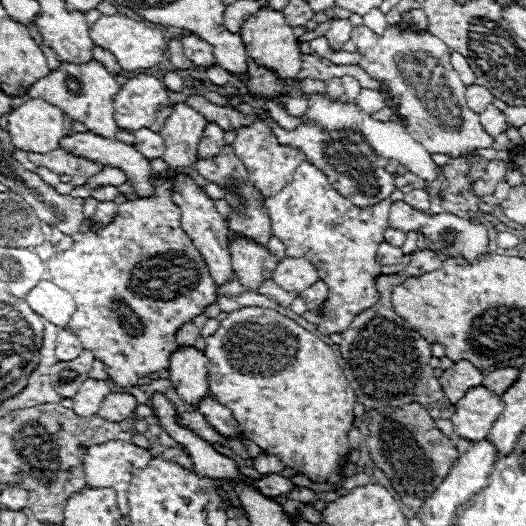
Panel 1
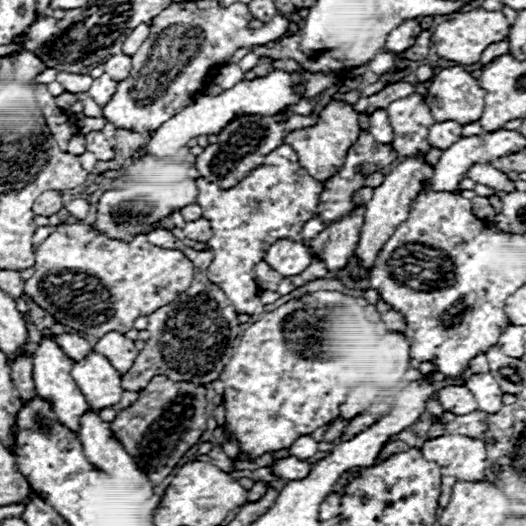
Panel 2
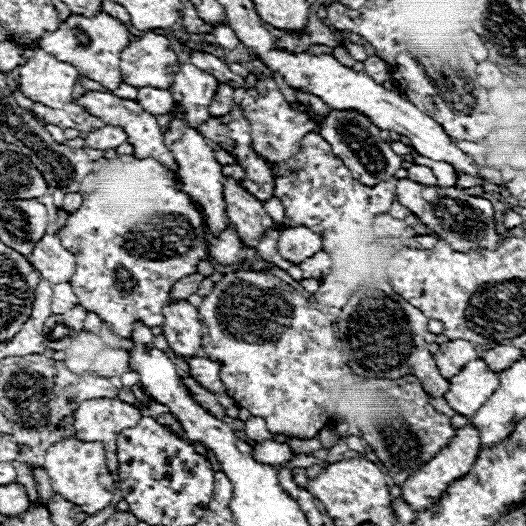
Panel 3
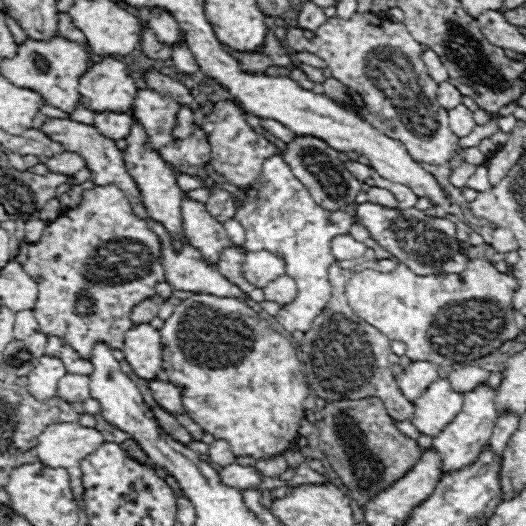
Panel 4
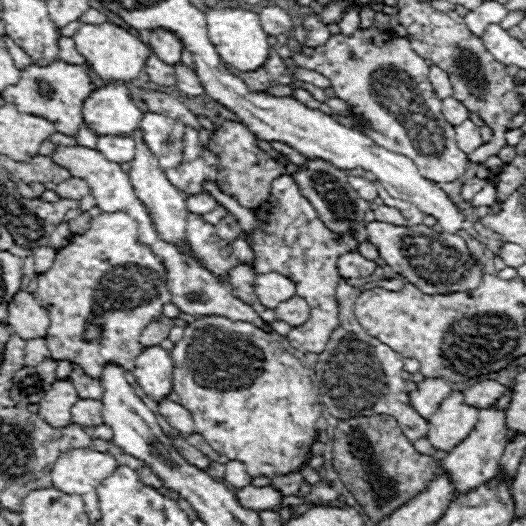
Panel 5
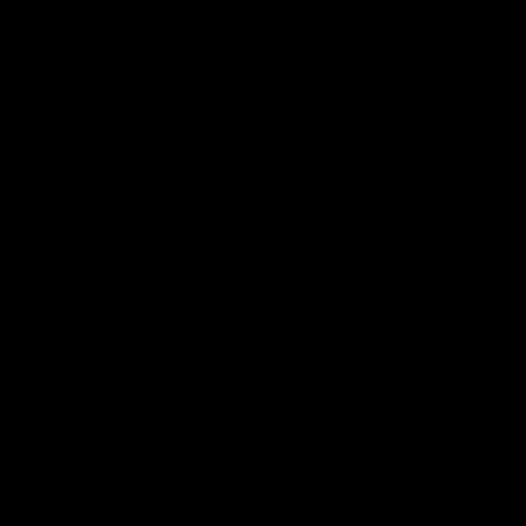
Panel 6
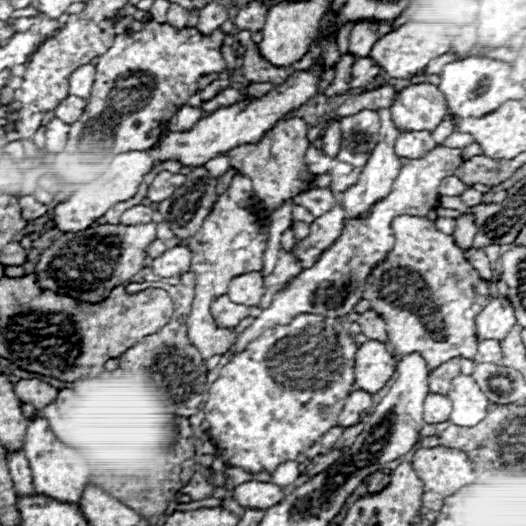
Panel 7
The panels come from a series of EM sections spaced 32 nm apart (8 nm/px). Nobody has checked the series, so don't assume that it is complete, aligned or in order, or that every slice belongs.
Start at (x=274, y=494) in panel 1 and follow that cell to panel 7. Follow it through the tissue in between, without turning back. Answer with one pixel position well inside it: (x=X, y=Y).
(x=262, y=496)

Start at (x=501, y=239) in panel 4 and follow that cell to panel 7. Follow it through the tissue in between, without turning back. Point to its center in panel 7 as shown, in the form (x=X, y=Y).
(x=13, y=255)

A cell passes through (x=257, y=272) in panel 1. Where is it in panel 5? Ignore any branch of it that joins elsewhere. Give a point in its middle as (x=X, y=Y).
(x=218, y=257)

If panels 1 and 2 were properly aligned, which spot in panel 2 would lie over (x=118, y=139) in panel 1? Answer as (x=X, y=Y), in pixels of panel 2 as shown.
(x=475, y=134)

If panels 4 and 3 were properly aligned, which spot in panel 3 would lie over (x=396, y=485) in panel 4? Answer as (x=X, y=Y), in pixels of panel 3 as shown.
(x=432, y=463)

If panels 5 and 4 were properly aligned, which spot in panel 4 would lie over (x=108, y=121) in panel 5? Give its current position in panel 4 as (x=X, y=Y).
(x=102, y=96)

